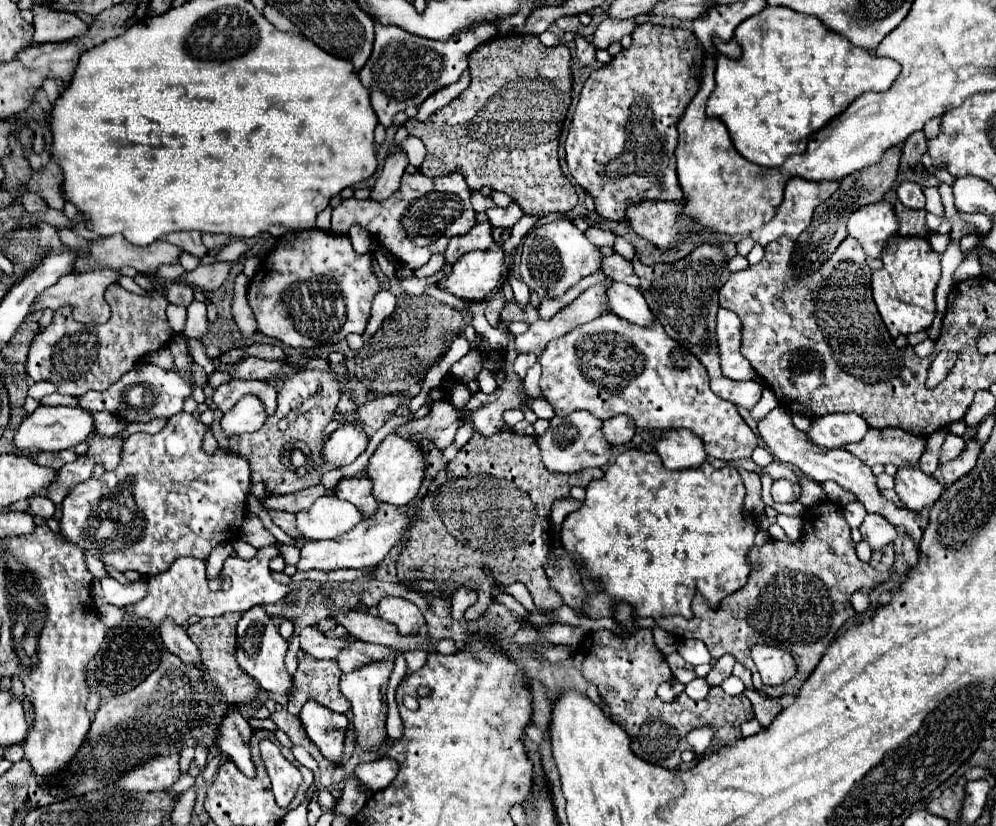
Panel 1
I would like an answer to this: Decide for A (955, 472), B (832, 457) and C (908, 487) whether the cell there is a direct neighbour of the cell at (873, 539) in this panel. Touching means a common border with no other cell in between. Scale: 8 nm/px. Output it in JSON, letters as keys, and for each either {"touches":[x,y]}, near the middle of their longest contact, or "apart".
{"A":"apart","B":{"touches":[885,519]},"C":"apart"}

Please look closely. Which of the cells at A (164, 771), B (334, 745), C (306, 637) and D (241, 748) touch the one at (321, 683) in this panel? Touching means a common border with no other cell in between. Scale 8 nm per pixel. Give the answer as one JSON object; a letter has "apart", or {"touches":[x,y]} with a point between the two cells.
{"A":"apart","B":{"touches":[322,704]},"C":{"touches":[319,658]},"D":"apart"}

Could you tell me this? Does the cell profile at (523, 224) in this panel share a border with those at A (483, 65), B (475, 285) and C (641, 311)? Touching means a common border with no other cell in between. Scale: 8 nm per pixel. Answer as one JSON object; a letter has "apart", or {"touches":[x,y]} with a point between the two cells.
{"A":{"touches":[535,213]},"B":{"touches":[503,251]},"C":"apart"}

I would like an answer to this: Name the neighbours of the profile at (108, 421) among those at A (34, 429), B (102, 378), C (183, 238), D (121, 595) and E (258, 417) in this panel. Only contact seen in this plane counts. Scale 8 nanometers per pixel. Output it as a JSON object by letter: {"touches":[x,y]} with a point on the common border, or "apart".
{"A":{"touches":[94,421]},"B":"apart","C":"apart","D":"apart","E":"apart"}

